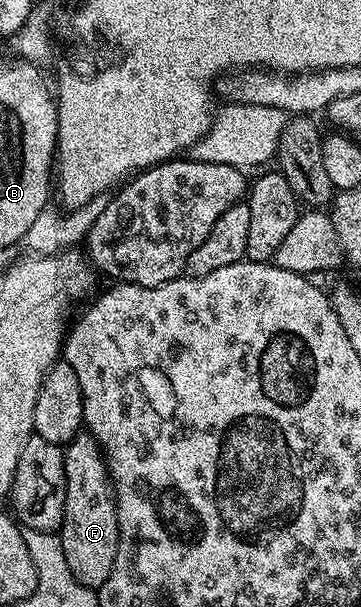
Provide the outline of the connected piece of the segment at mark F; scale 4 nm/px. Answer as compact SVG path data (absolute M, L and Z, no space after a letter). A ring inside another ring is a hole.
M80 433L63 447L63 468L65 469L65 513L63 526L57 534L65 549L65 561L69 565L69 573L81 581L81 585L98 589L113 573L113 561L117 557L119 544L119 526L117 525L117 509L115 493L110 475L107 474L107 461L102 447L89 433Z

